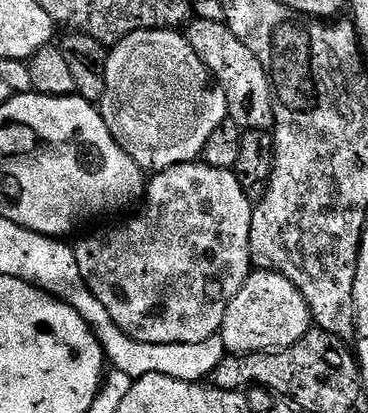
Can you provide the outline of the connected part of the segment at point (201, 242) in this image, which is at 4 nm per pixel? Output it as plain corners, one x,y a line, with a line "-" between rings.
198,160
184,162
178,166
172,166
166,170
158,170
148,179
147,189
143,195
143,205
140,207
141,215
134,222
126,226
117,226
106,234
89,234
81,243
76,243
75,260
79,264
79,272
87,284
89,291
111,312
111,320
140,342
147,344
199,344
203,340
214,337
220,331
223,324
223,316
231,304
231,300
243,288
251,273
249,261
249,245
251,244
251,220
253,219
254,203
245,195
239,184
236,174
232,170
220,170
214,166
207,166

